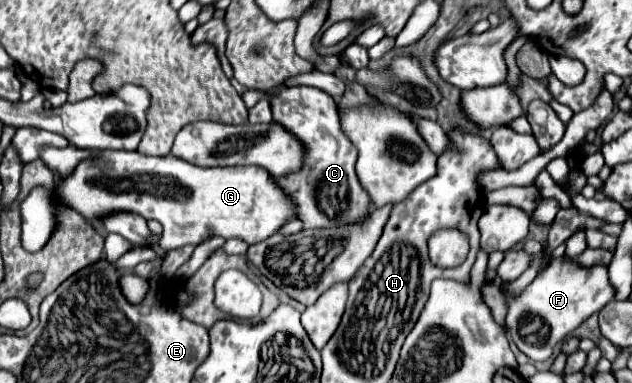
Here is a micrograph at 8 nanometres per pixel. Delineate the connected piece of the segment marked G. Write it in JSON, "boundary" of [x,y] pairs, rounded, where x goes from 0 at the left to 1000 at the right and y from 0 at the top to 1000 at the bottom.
{"boundary":[[[160,394],[150,410],[131,415],[112,457],[93,462],[81,493],[52,488],[33,525],[33,640],[40,645],[40,655],[55,661],[71,645],[71,634],[90,598],[93,535],[122,551],[141,587],[150,587],[163,567],[191,551],[220,556],[226,572],[245,572],[258,587],[252,645],[261,655],[290,640],[315,640],[331,614],[350,614],[356,624],[372,619],[384,624],[391,640],[400,640],[438,608],[451,577],[464,572],[467,551],[457,514],[435,483],[435,467],[429,457],[419,457],[419,446],[413,446],[413,436],[305,436],[302,426],[293,426],[290,415],[280,415],[274,405],[236,410],[223,405],[220,394]]]}

